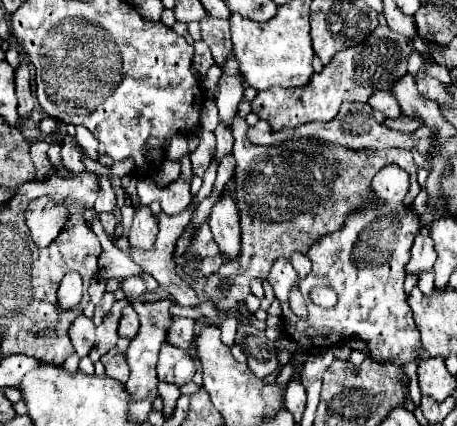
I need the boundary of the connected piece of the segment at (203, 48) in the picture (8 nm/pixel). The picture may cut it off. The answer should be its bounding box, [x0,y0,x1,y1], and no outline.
[191,40,213,78]

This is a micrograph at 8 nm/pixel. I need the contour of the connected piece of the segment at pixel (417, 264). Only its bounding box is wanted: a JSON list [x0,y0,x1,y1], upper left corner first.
[407,224,435,272]

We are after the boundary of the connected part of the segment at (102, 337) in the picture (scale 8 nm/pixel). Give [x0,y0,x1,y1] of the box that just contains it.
[91,300,123,360]

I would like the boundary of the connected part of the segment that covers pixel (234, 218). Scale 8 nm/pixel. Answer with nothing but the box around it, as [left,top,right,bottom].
[209,192,241,258]

